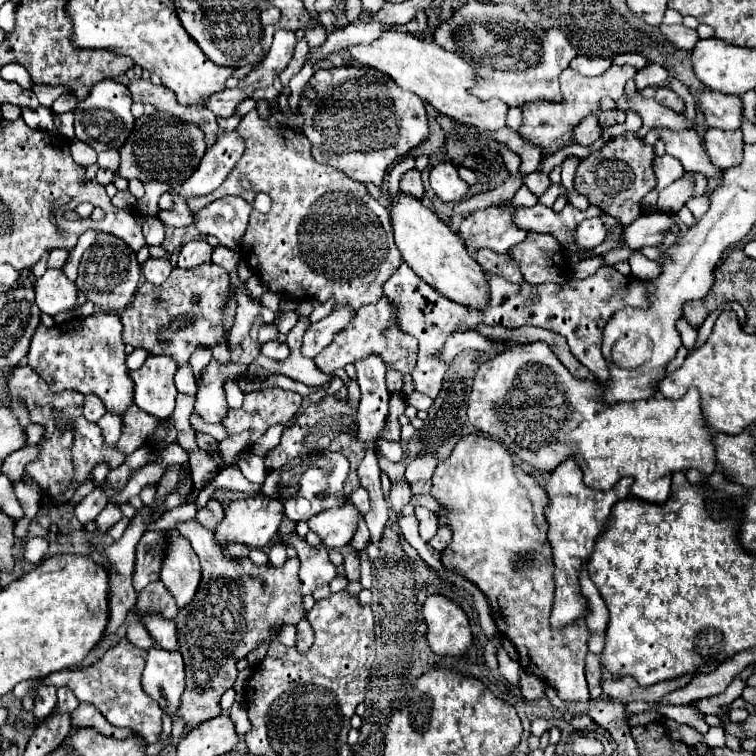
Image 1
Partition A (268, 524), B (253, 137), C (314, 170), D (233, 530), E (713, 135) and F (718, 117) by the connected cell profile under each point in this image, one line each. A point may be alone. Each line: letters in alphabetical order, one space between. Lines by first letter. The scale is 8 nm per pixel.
A D
B C
E
F

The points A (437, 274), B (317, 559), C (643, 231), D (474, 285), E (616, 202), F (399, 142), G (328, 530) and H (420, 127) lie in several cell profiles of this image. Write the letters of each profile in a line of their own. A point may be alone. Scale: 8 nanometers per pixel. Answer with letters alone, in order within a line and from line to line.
A D
B
C
E
F H
G

